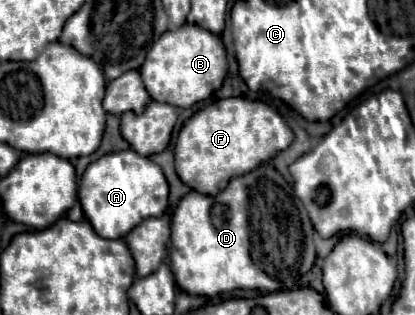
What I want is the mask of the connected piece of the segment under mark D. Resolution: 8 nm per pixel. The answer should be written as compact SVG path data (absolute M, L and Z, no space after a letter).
M266 163L242 177L234 177L228 187L216 197L202 195L198 191L190 191L186 197L182 197L172 215L172 241L168 249L170 267L180 289L190 295L204 297L214 297L218 293L234 289L258 289L264 293L272 293L278 289L294 289L300 277L312 269L316 261L316 251L308 213L290 191L292 187L274 169L274 165Z

